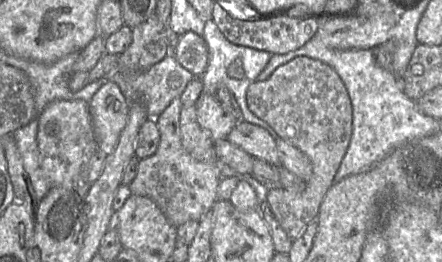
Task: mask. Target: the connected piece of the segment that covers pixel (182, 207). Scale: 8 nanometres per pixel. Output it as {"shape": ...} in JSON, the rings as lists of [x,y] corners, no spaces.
{"shape":[[[177,97],[158,117],[160,142],[156,152],[138,163],[137,174],[129,184],[132,195],[151,199],[168,222],[177,229],[188,221],[200,221],[212,208],[217,198],[221,174],[217,164],[194,159],[183,147],[180,132],[180,114],[183,105]]]}

